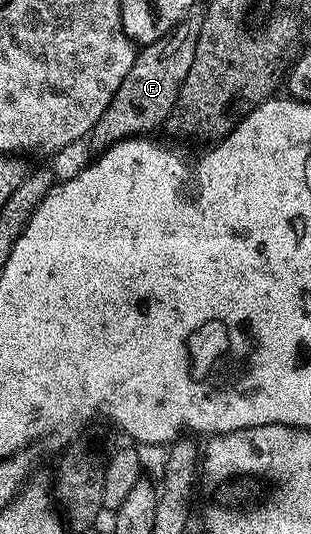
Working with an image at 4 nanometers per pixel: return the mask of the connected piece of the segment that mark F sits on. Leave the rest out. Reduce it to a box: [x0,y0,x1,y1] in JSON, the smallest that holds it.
[88,16,202,152]

